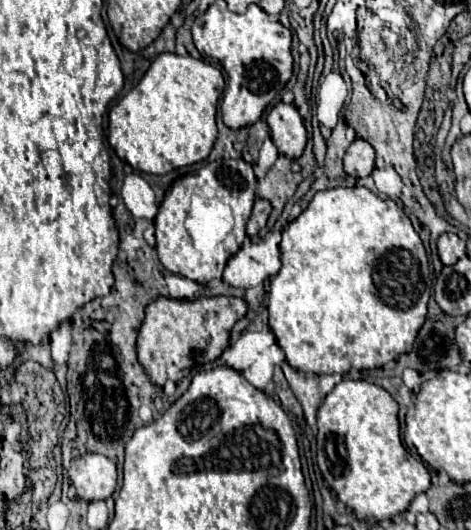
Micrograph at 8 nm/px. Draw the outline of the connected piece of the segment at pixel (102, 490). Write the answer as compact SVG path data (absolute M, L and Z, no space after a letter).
M84 453L72 459L68 469L76 495L84 501L108 499L118 483L118 469L114 461L98 453Z

